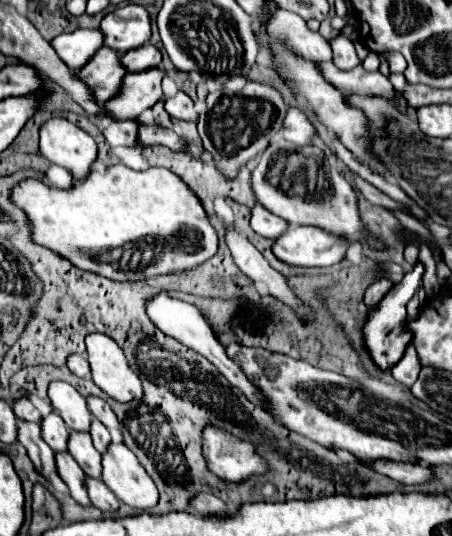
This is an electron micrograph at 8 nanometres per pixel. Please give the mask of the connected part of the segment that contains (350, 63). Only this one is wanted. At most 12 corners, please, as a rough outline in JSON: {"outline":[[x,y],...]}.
{"outline":[[346,36],[330,40],[340,70],[358,66],[354,44]]}

